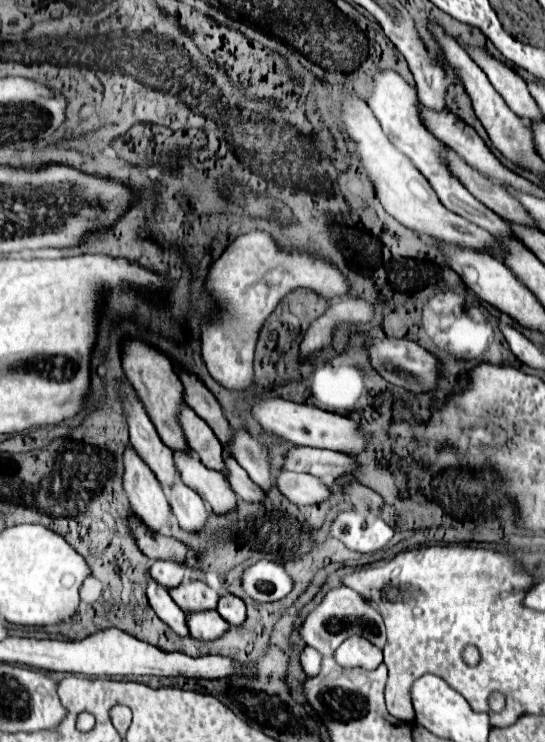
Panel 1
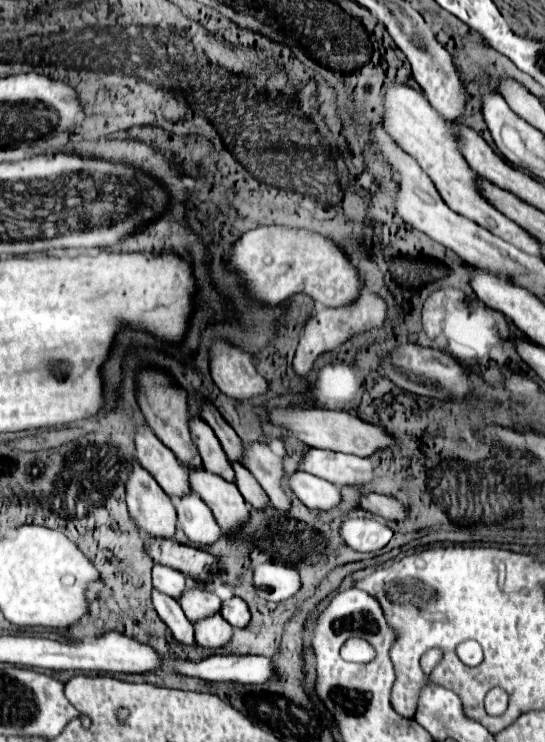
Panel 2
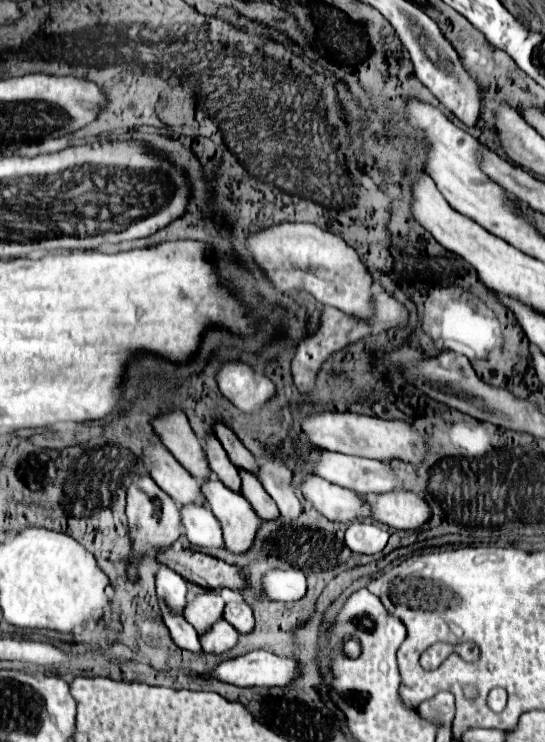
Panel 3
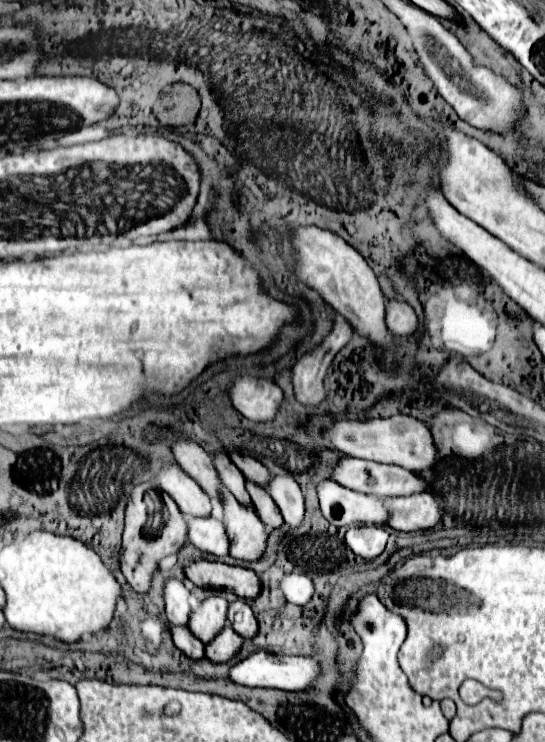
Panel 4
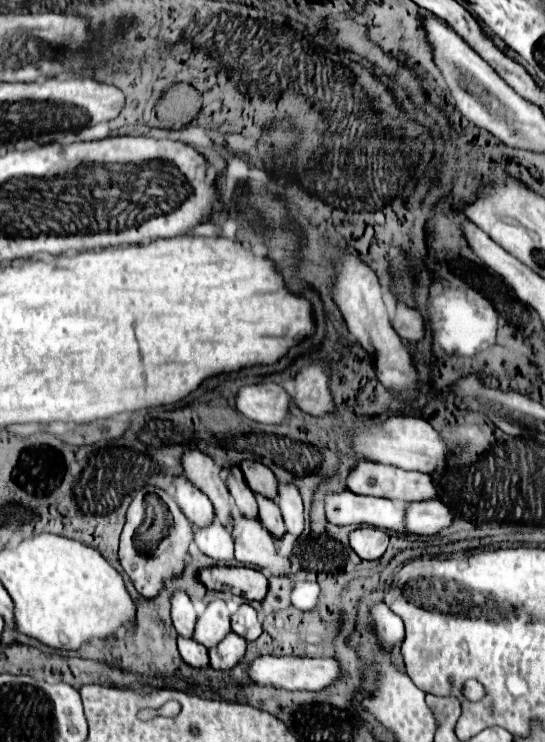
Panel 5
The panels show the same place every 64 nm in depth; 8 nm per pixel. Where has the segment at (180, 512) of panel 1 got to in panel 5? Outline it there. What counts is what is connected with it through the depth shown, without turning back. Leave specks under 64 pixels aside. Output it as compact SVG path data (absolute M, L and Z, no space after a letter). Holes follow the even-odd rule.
M212 522L208 528L198 528L194 542L206 556L214 558L216 562L234 560L234 540L220 522Z

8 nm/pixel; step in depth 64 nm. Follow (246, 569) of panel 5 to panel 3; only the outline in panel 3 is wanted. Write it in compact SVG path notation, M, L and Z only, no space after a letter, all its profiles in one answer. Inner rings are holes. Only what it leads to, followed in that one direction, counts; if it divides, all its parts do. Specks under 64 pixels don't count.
M166 548L158 554L158 560L168 564L172 570L176 570L184 580L208 590L216 590L216 588L244 590L246 588L246 576L240 568L230 566L202 552Z

